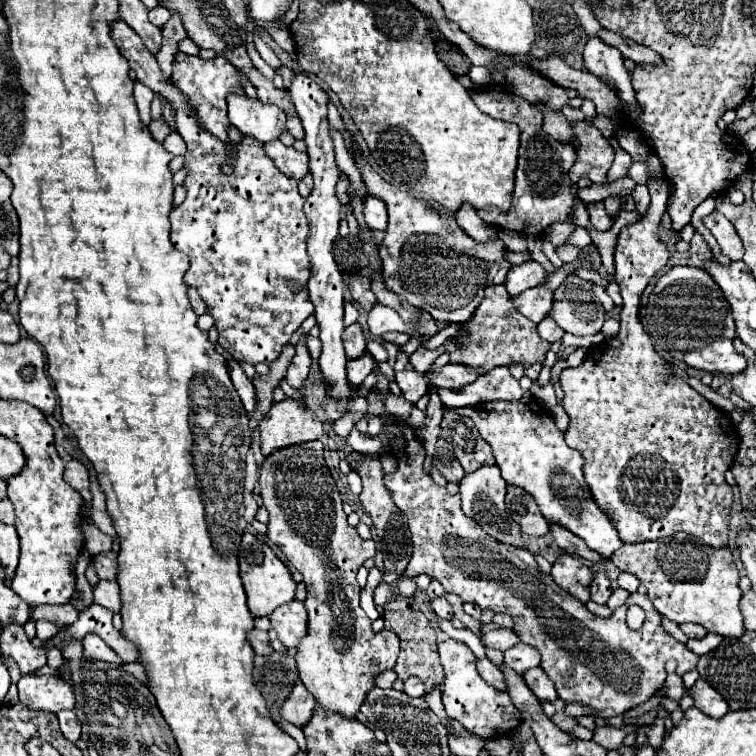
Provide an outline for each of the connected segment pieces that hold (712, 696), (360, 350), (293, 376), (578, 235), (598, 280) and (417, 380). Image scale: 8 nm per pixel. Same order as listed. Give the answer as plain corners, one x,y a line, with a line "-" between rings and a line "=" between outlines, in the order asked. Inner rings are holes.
698,679
688,693
694,699
694,705
702,713
706,713
714,719
720,719
728,713
728,703
724,701
724,697
720,693
716,693
704,679
=
358,323
344,329
344,349
348,359
358,359
366,353
366,337
=
302,339
298,345
296,345
296,355
292,359
292,365
288,367
288,375
286,375
286,383
292,385
294,389
302,389
304,381
308,379
308,371
310,371
310,353
306,349
306,339
=
576,227
576,231
568,237
568,243
572,243
572,245
576,245
576,247
586,247
586,245
590,245
592,243
592,239
590,239
590,233
586,231
586,229
582,229
582,227
=
586,268
577,270
576,273
574,274
576,274
577,276
584,280
591,281
603,287
606,287
609,283
608,280
603,279
597,271
589,270
=
400,353
394,365
396,371
396,383
402,391
402,397
416,405
416,401
428,393
428,379
422,373
416,373
412,365
408,363
408,355

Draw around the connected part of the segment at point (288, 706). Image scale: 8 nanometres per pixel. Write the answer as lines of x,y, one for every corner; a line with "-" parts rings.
298,679
294,683
294,689
292,689
290,697
282,703
280,715
282,715
284,721
290,721
290,723
294,723
298,727
304,727
310,721
310,717
312,717
314,705
316,705
314,695

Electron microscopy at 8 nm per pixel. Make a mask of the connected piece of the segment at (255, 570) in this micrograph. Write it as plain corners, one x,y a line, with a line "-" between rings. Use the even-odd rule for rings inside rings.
244,533
242,543
240,543
238,563
240,563
240,577
242,577
242,583
244,583
244,591
246,591
246,597
248,597
248,607
250,607
250,613
254,617
270,615
276,607
294,599
296,583
292,581
290,571
274,555
274,551
262,539
258,539
256,535

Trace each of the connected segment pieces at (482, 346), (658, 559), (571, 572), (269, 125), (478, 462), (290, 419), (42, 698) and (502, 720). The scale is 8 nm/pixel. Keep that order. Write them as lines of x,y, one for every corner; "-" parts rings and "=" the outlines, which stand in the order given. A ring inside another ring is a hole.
492,285
486,289
486,297
482,299
480,307
476,309
470,323
460,325
462,329
470,331
470,335
448,343
434,353
450,351
450,363
464,363
478,367
482,373
488,373
490,369
498,365
512,365
512,363
542,363
546,353
550,351
550,343
544,341
538,331
536,323
532,323
528,317
524,317
520,311
510,305
510,295
504,285
=
676,533
674,537
666,539
622,545
622,549
616,549
614,557
610,559
620,571
632,573
642,581
642,585
648,589
648,599
652,605
668,619
676,623
700,623
710,633
730,639
742,637
746,631
740,611
740,575
730,547
714,549
696,537
=
562,553
556,559
556,563
552,565
550,575
558,587
568,591
578,601
582,601
582,603
590,601
590,583
594,579
594,573
580,559
576,559
568,553
=
230,93
226,101
230,123
238,127
244,135
256,137
258,141
266,143
278,139
280,133
284,131
286,113
282,109
238,93
=
446,411
440,427
442,427
440,437
446,439
456,449
456,459
460,461
466,473
474,473
482,465
494,465
490,445
482,441
476,425
470,419
454,411
=
284,399
280,403
274,403
260,423
262,455
268,457
268,453
274,453
278,449
316,441
322,435
324,423
316,421
306,407
300,407
300,403
=
28,675
26,685
18,685
20,701
34,709
46,711
62,711
74,709
74,693
66,689
66,681
52,675
=
446,639
438,645
440,661
444,667
444,685
442,685
442,703
446,707
446,713
458,721
464,729
470,729
470,733
492,739
498,735
512,733
520,725
520,713
514,709
510,697
506,691
498,691
490,687
476,671
476,655
468,649
468,645
458,643
454,639

